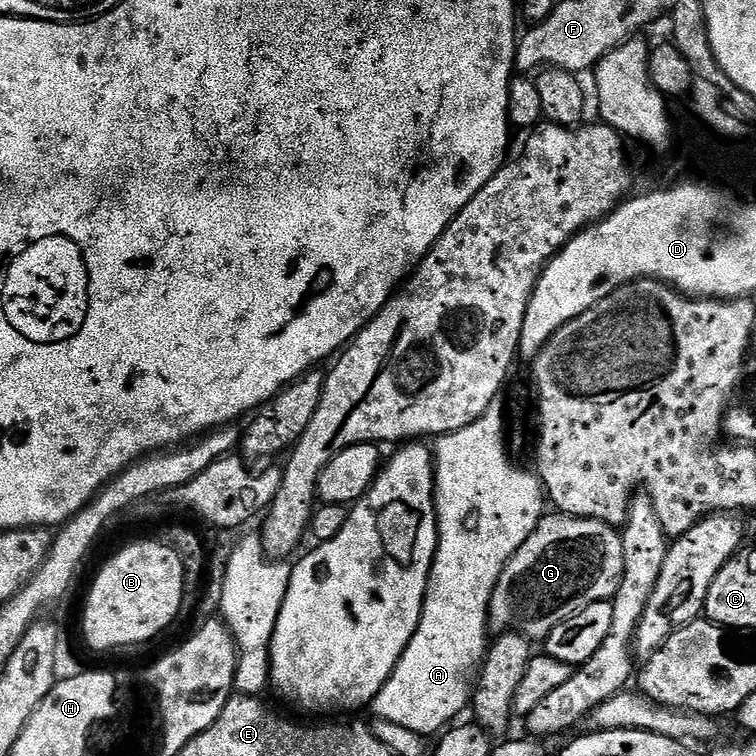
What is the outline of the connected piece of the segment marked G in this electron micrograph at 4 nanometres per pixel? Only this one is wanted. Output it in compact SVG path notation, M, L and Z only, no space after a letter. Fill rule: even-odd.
M545 514L541 516L530 538L522 542L514 558L506 562L494 586L492 601L488 607L489 629L496 634L518 632L533 642L547 641L554 626L566 622L566 618L578 614L594 602L611 600L618 586L622 586L623 573L622 535L615 527L597 520L583 520L577 516Z

